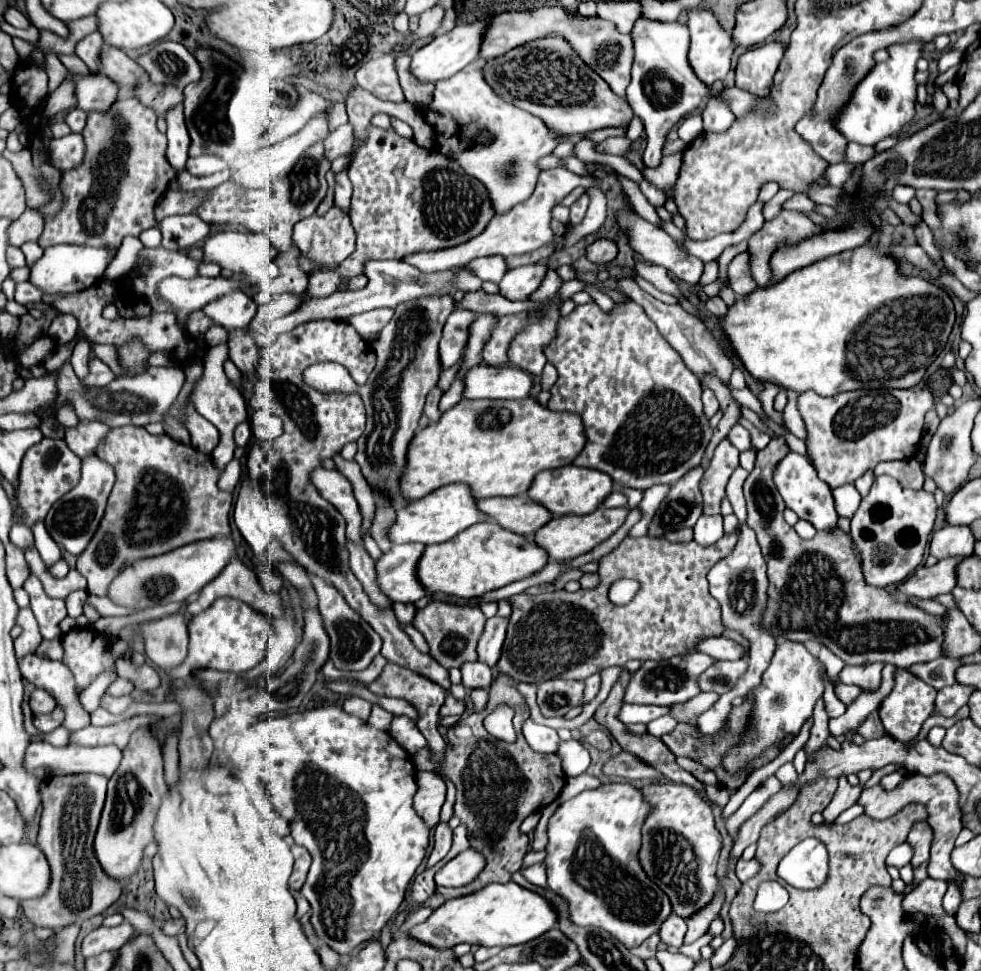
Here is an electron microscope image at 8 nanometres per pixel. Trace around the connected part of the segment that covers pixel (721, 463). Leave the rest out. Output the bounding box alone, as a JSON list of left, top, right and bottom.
[701,438,739,514]

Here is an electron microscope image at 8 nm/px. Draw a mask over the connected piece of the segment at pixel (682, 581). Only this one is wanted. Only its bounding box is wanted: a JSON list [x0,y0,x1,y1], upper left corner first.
[497,532,737,684]

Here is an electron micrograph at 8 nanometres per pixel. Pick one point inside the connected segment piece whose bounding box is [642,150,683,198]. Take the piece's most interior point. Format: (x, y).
(664, 175)

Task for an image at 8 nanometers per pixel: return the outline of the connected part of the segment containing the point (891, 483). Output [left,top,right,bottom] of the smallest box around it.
[851,476,937,588]

